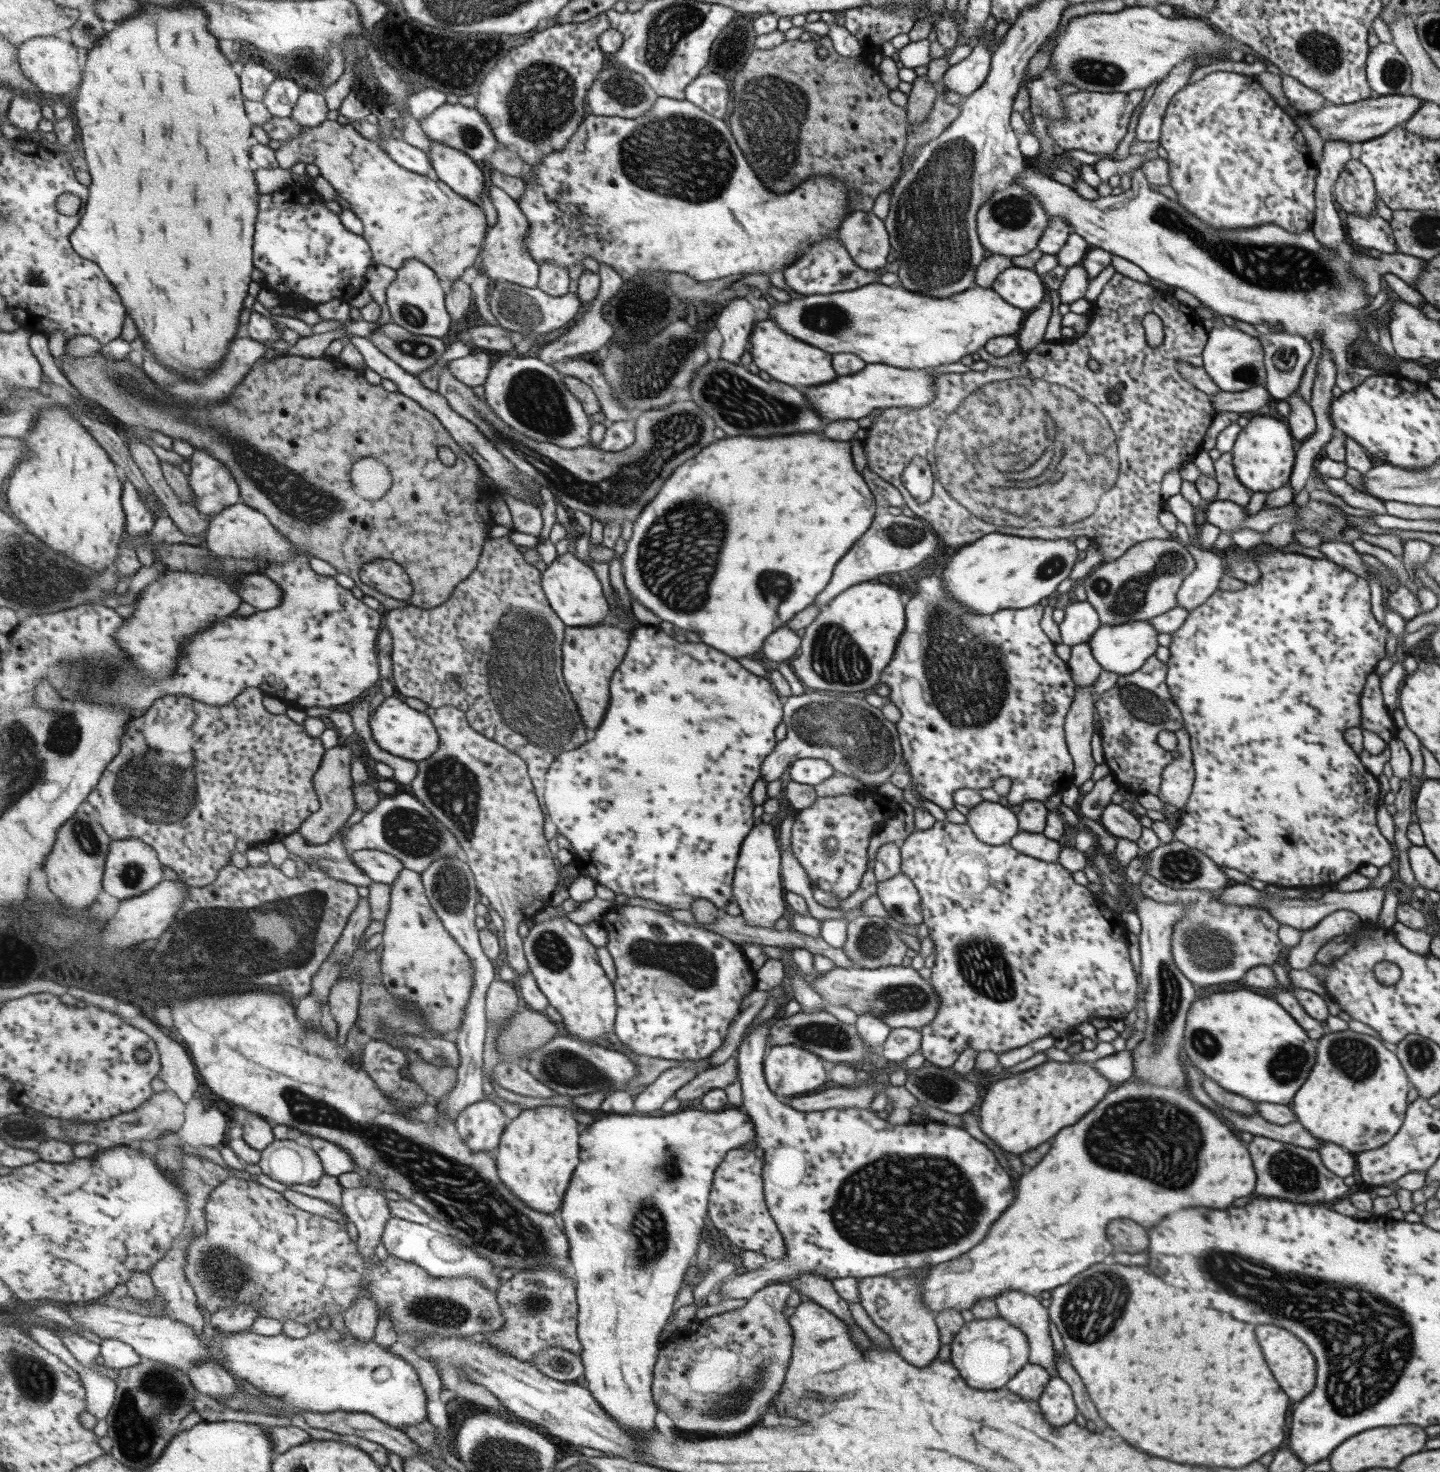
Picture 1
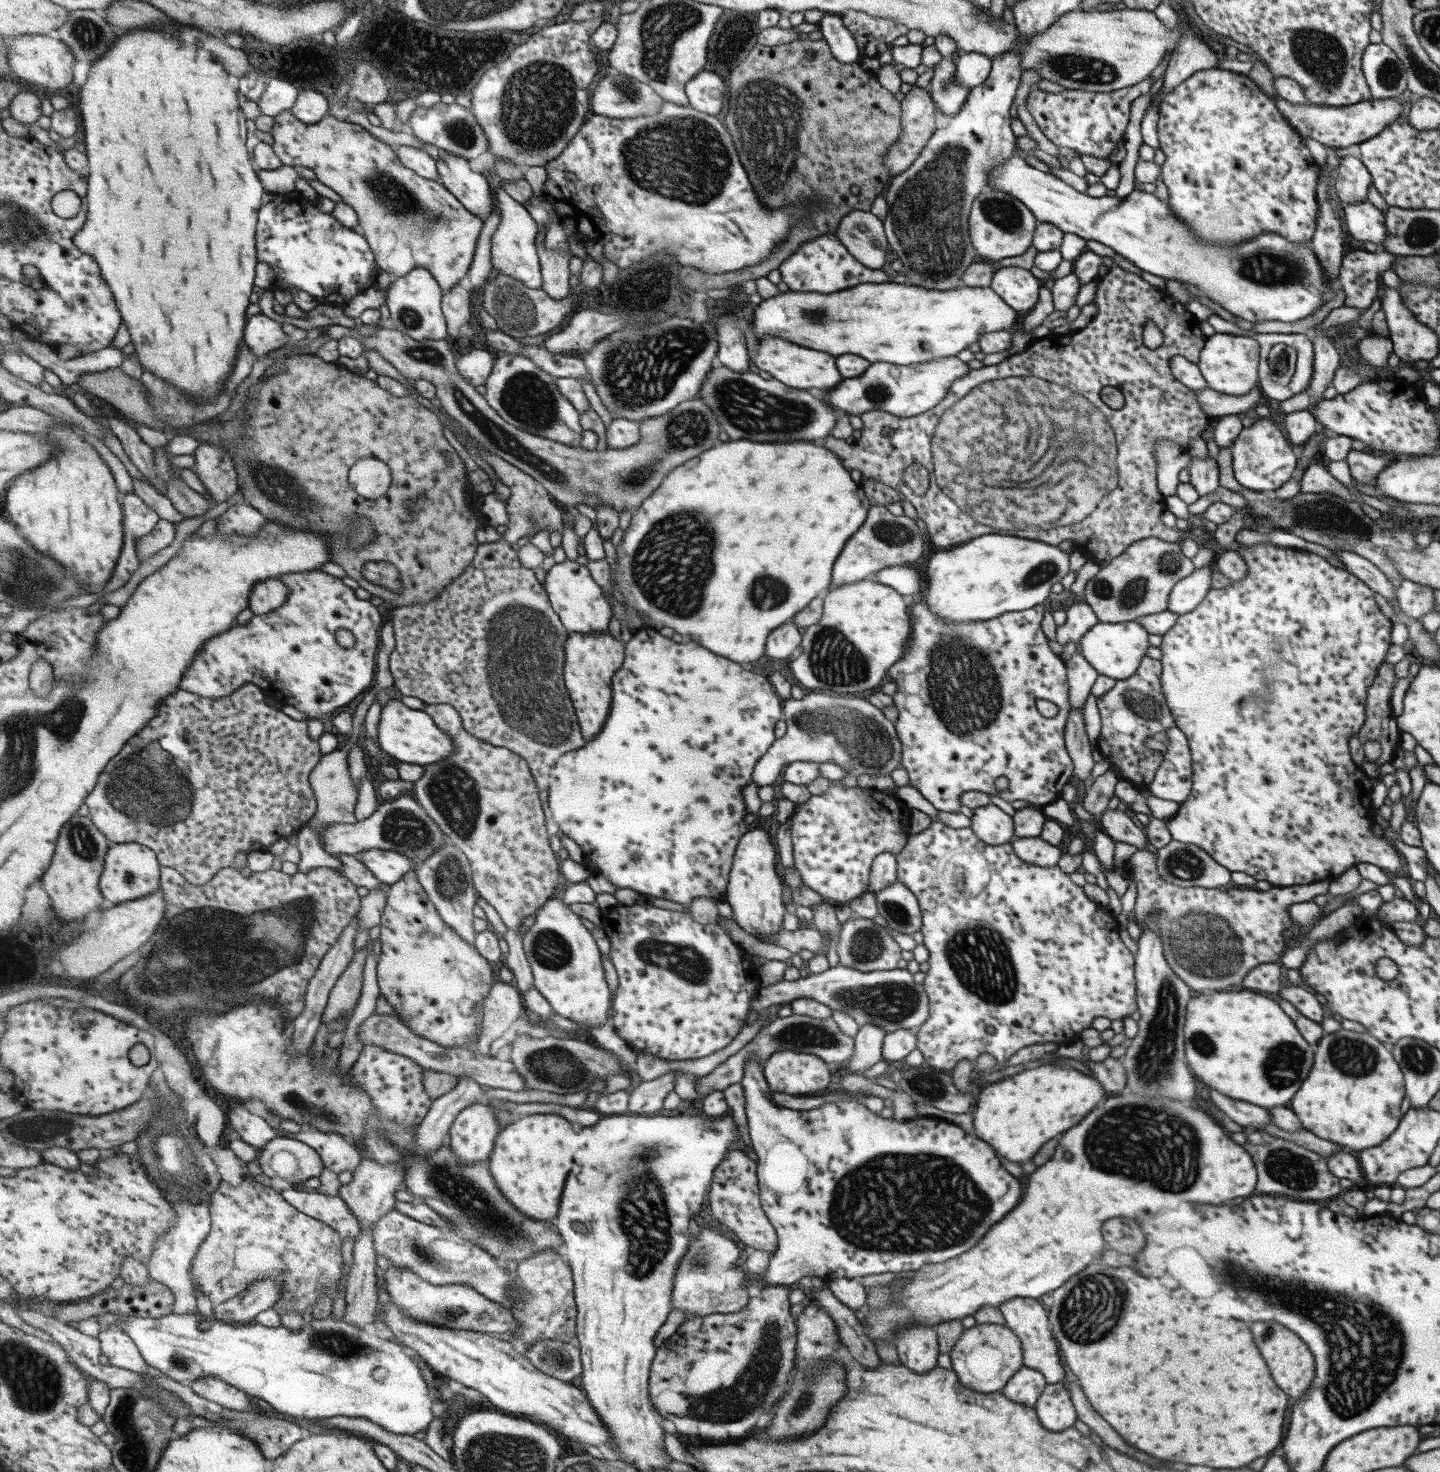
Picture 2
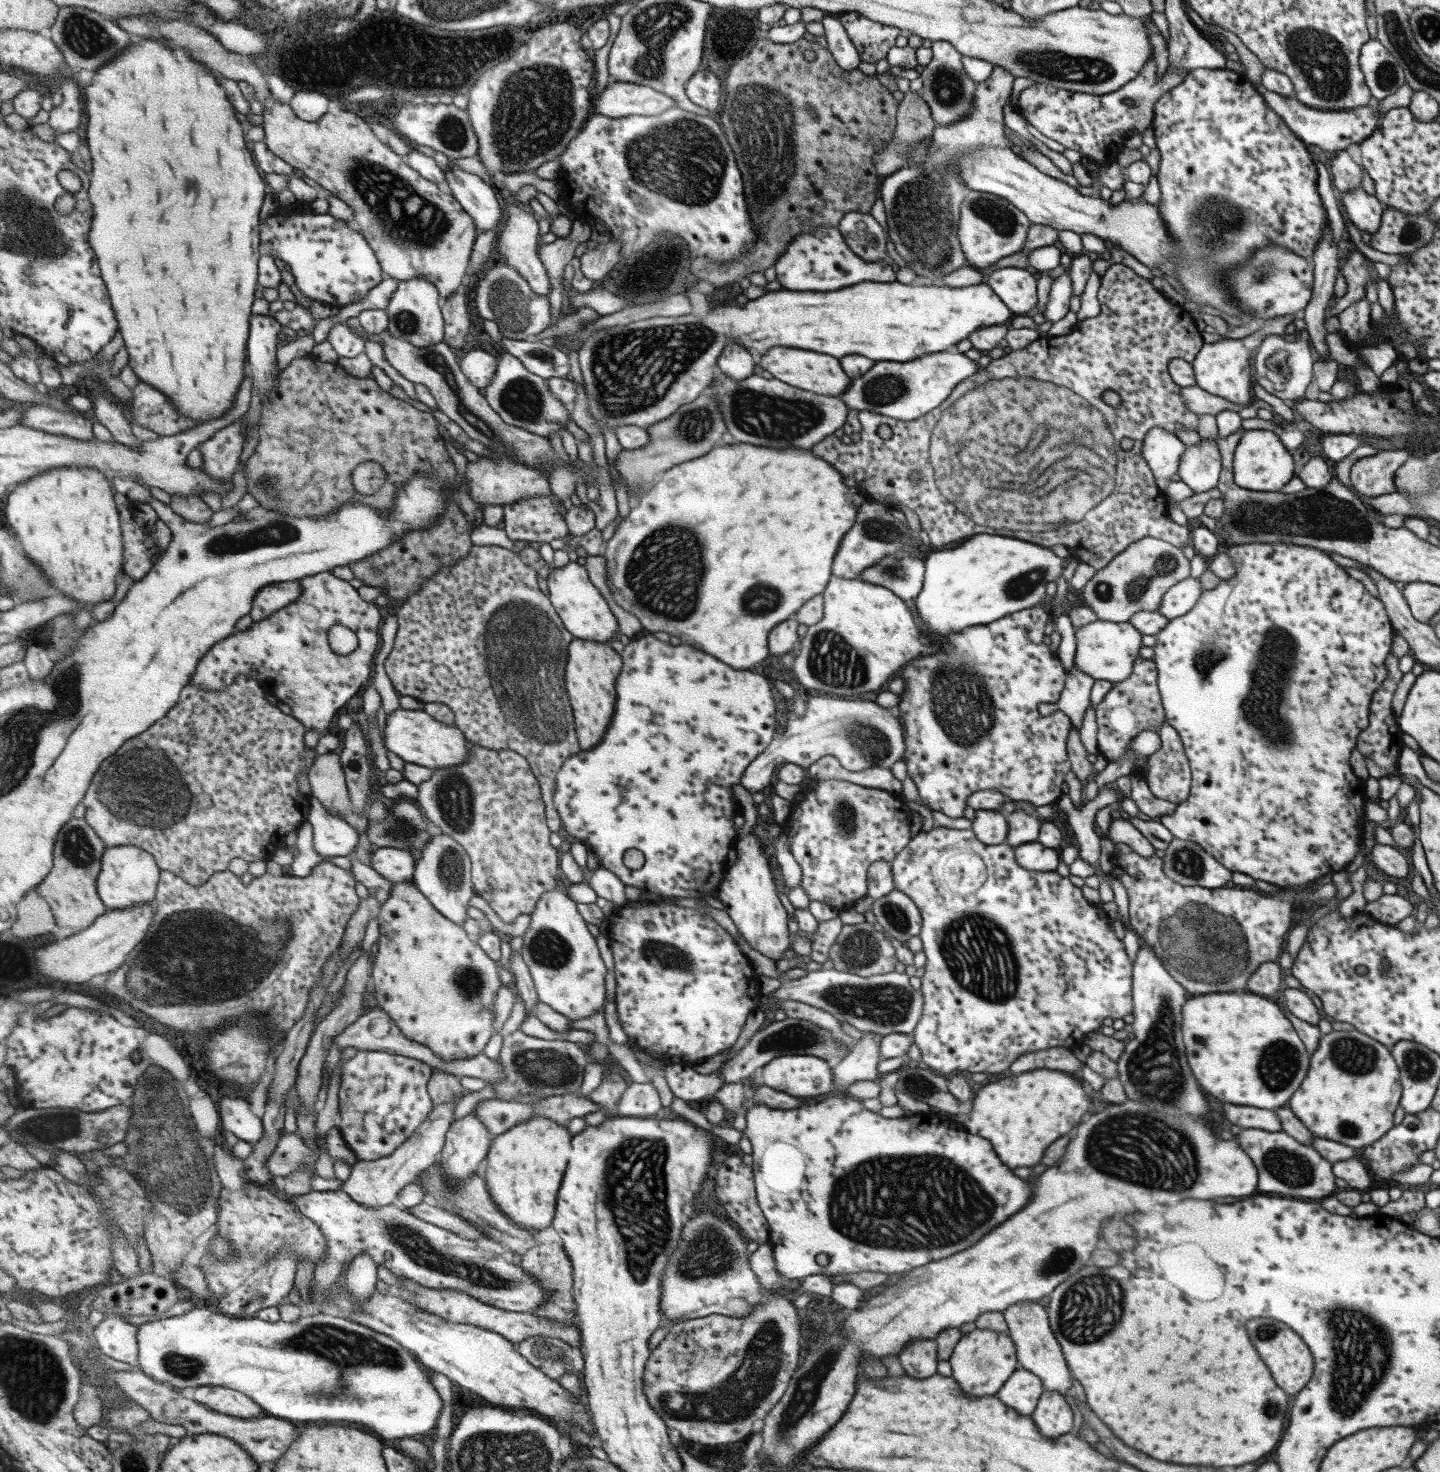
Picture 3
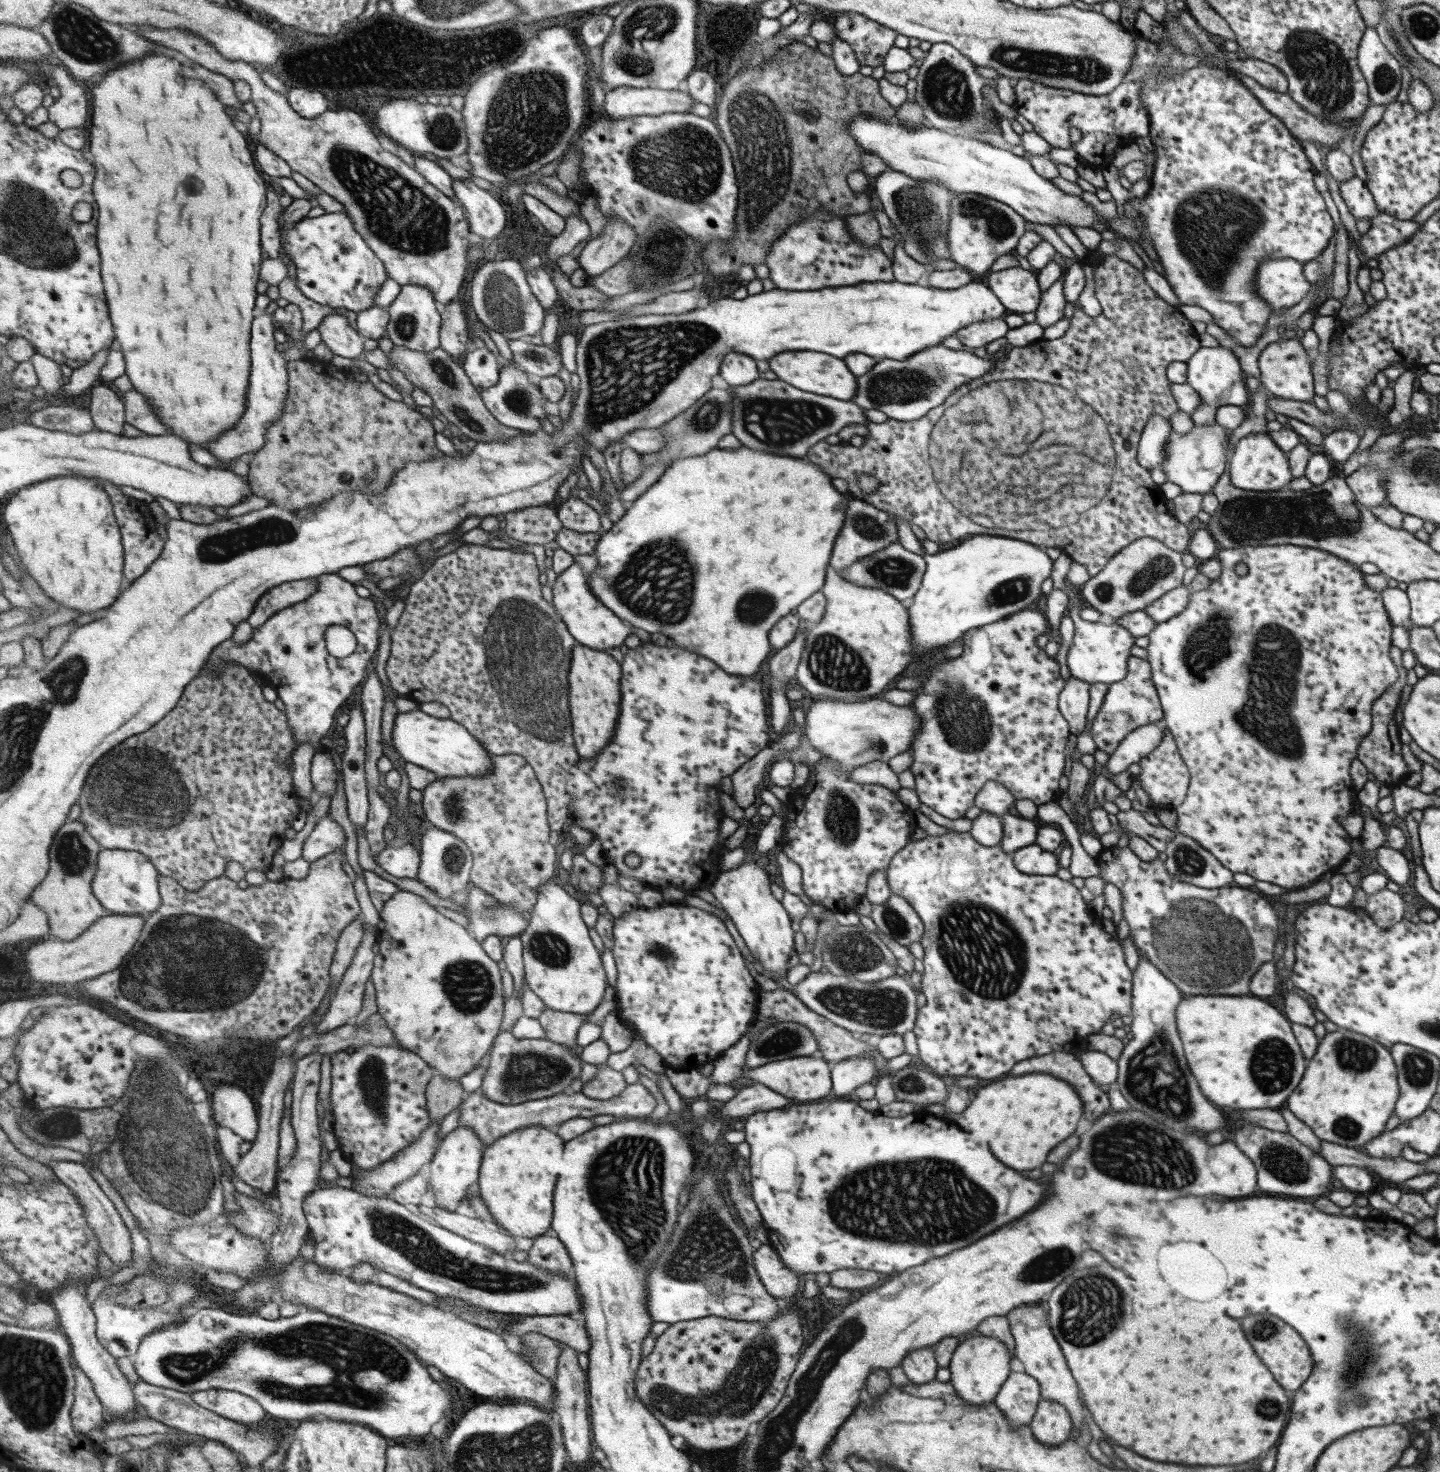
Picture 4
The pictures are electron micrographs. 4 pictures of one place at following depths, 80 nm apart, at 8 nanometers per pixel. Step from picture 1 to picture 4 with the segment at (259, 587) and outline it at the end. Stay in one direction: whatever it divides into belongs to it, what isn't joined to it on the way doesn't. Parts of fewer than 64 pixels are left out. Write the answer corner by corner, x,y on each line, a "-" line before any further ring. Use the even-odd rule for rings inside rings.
304,579
303,581
285,582
269,590
265,596
258,600
254,613
248,618
255,629
262,627
274,614
280,610
303,602
319,590
317,579

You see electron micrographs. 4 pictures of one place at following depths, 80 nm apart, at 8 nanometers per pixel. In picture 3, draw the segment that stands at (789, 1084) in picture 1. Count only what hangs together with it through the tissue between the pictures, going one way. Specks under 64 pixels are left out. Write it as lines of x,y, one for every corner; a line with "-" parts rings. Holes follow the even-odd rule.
781,1056
773,1058
754,1075
761,1085
792,1097
809,1099
829,1095
832,1063
813,1056

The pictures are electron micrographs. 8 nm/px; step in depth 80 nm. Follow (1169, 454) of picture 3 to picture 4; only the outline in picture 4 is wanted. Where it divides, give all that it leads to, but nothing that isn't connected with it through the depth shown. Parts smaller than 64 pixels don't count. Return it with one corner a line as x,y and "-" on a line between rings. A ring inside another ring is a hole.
1150,416
1150,420
1141,431
1136,459
1137,462
1148,471
1160,468
1166,460
1166,442
1170,435
1169,422
1162,416

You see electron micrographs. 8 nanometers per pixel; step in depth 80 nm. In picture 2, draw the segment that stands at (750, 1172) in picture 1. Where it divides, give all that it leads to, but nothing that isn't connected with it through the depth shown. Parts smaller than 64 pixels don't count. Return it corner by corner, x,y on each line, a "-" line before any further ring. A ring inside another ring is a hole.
743,1150
730,1151
719,1168
715,1170
714,1185
711,1189
712,1216
726,1226
749,1250
776,1252
778,1238
769,1219
766,1217
758,1193
756,1162
747,1157

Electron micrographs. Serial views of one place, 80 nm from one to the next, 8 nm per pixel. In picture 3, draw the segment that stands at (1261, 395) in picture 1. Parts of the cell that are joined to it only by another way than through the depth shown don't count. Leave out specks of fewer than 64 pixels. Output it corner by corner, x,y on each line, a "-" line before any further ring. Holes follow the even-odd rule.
1197,385
1180,388
1180,399
1183,401
1183,404
1196,415
1210,415
1213,417
1222,410
1238,412
1242,406
1245,406
1229,402
1214,394
1209,394
1209,392
1205,392
1205,390
1201,390

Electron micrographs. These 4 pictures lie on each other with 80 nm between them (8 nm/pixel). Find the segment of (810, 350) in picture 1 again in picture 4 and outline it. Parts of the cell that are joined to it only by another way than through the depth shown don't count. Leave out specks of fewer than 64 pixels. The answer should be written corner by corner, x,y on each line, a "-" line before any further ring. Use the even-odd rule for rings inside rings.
809,350
783,352
783,354
777,354
775,358
768,358
767,366
777,376
777,379
799,390
821,394
821,396
828,396
842,401
849,401
855,394
855,376
845,368
843,360
831,358
827,354
815,354
815,352
809,352

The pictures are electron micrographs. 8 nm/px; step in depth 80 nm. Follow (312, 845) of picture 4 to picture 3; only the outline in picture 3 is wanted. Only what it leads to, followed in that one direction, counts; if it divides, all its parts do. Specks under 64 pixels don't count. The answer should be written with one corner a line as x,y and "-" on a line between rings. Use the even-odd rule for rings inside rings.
311,797
312,811
309,822
313,826
313,848
322,856
354,855
361,834
345,820
331,815
317,797

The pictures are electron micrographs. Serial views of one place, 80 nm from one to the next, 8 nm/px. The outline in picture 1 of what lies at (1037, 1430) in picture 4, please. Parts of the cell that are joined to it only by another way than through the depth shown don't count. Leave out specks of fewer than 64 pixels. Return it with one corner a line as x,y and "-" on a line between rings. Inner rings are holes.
1057,1375
1052,1376
1036,1398
1040,1413
1053,1426
1063,1426
1077,1412
1069,1385

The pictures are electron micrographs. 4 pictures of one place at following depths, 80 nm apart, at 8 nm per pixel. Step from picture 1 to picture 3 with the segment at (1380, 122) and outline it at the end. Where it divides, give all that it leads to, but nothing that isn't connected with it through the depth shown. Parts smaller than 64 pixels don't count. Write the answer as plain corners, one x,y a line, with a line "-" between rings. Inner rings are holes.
1251,83
1267,104
1267,108
1281,119
1287,128
1305,145
1317,145
1321,152
1325,150
1344,150
1349,144
1358,144
1374,132
1380,121
1379,108
1375,102
1361,106
1355,110
1341,110
1341,112
1327,112
1315,110
1300,104
1292,97
1285,97
1276,92
1263,88
1263,85

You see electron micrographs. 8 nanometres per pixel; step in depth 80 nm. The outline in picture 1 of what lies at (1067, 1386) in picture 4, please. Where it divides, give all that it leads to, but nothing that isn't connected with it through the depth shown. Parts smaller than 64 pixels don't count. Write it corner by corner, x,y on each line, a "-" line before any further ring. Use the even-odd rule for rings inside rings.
1011,1289
994,1296
992,1301
995,1303
997,1314
1005,1320
1008,1320
1009,1324
1016,1326
1027,1337
1028,1362
1043,1367
1049,1373
1050,1378
1055,1376
1055,1352
1051,1347
1051,1338
1049,1337
1048,1312
1039,1303
1039,1298
1025,1294
1023,1291

